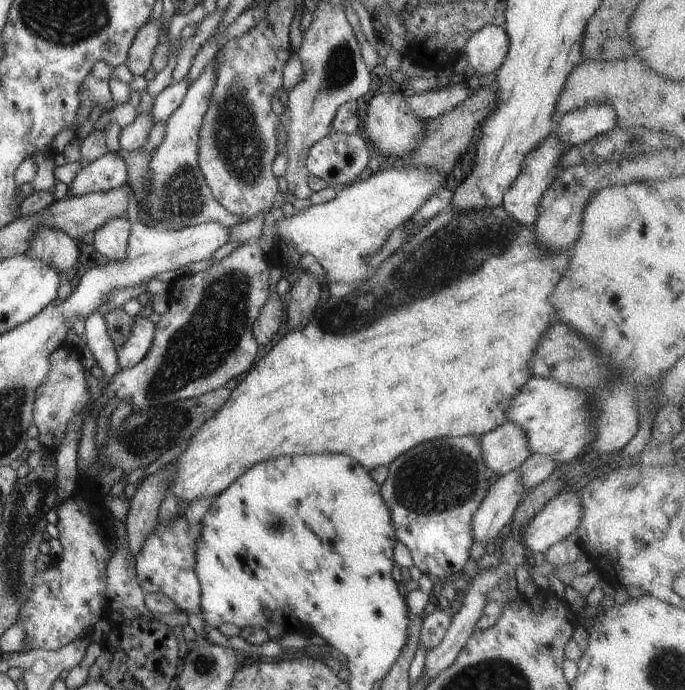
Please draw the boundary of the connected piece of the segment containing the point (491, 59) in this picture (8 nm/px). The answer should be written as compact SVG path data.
M488 24L468 36L464 54L478 76L490 76L504 63L509 47L505 28Z

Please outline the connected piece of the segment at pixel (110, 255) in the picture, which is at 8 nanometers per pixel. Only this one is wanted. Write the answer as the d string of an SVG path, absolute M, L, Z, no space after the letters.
M112 218L94 232L92 245L100 254L112 262L122 262L128 254L128 242L131 234L129 218Z

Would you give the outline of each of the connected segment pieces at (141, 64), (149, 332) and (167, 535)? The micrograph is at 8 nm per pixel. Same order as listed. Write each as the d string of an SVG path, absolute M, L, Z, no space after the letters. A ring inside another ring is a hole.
M148 20L134 38L128 50L128 59L125 63L135 77L142 76L151 68L151 62L156 46L160 43L164 24L160 20Z
M134 317L132 334L117 350L120 369L128 369L139 364L150 351L154 339L155 325L146 317Z
M176 516L172 520L170 526L160 526L156 524L156 530L154 534L150 534L146 540L144 540L144 546L141 547L140 552L136 554L135 566L136 566L136 576L138 576L138 582L144 590L144 594L150 593L161 593L166 594L168 598L172 598L176 604L178 604L178 609L186 612L187 614L193 613L200 614L203 618L201 612L201 588L198 581L198 576L196 575L196 535L198 527L195 526L194 531L191 531L188 527L188 522L182 516Z

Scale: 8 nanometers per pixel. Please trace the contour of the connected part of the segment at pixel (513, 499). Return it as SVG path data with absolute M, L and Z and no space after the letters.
M514 468L498 478L489 488L478 510L472 516L472 538L491 552L501 538L502 529L512 520L524 494L520 469Z

